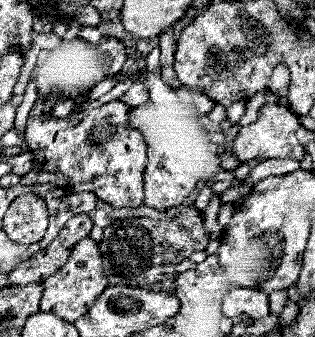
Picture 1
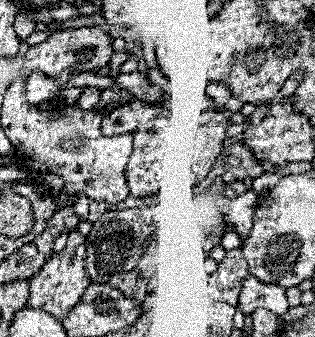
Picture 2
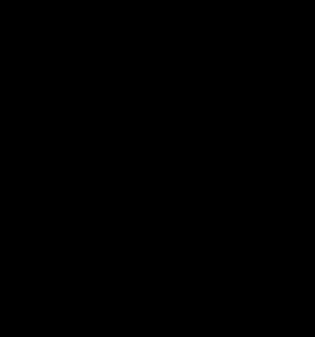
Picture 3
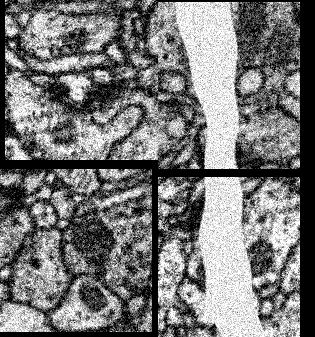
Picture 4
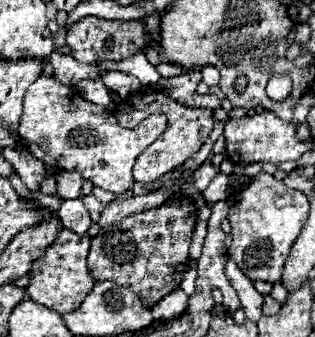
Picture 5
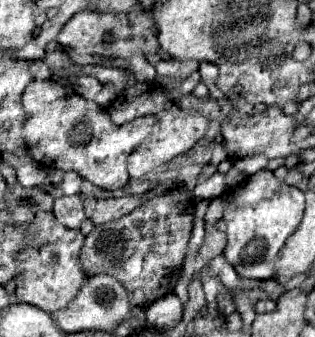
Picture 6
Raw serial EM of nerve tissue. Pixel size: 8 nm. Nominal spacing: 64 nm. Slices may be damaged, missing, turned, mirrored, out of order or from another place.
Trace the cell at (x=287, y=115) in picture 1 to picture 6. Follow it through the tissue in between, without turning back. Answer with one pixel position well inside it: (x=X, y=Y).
(x=270, y=133)

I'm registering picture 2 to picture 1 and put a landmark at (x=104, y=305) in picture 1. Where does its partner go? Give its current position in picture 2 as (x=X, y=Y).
(x=91, y=305)

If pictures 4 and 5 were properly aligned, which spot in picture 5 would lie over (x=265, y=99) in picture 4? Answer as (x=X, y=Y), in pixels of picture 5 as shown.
(x=253, y=102)

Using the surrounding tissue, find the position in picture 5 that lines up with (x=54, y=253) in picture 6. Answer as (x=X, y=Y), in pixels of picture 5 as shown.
(x=60, y=255)

